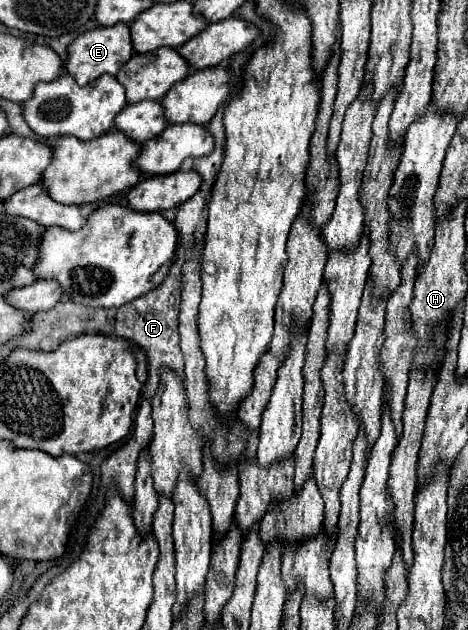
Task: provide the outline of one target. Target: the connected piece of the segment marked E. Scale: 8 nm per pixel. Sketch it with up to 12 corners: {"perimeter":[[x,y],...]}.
{"perimeter":[[126,23],[78,35],[66,71],[78,85],[116,75],[134,55]]}

